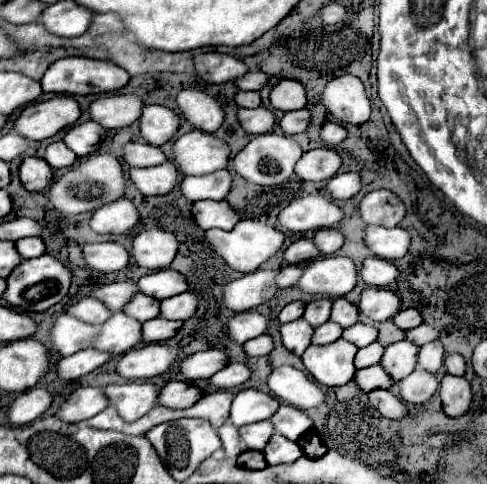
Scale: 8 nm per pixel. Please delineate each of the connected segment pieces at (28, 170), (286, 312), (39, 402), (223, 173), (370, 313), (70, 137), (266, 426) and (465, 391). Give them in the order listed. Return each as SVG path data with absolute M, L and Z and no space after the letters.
M25 158L19 166L19 178L27 190L37 192L51 184L53 174L49 164L43 158Z
M291 302L279 312L279 322L287 324L287 322L293 322L293 320L299 320L303 316L303 310L305 310L303 302Z
M33 388L19 394L15 400L11 400L5 416L11 424L23 426L43 416L51 406L51 402L53 402L53 396L45 388Z
M217 170L205 176L185 176L181 180L181 194L189 202L225 200L229 188L231 188L231 176L227 170Z
M367 288L361 294L361 302L357 308L365 318L373 322L383 322L393 318L399 312L399 298L389 290Z
M87 120L83 124L75 124L67 130L67 134L63 136L63 142L77 154L77 156L87 156L91 152L95 152L99 148L101 138L105 136L105 130L93 122Z
M269 420L247 424L239 428L239 434L241 434L245 450L263 450L273 434L273 424Z
M445 374L439 386L439 396L443 398L443 412L447 416L463 416L471 406L471 386L463 376Z

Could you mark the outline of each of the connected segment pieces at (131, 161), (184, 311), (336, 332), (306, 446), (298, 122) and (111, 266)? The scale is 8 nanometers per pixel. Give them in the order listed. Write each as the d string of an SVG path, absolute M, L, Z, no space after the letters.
M129 142L123 146L123 160L131 168L149 168L149 166L159 166L159 164L167 162L167 156L157 146Z
M183 292L177 296L171 296L167 300L161 300L161 318L165 320L185 320L195 314L197 308L197 298L195 294Z
M325 322L319 328L315 328L315 334L311 338L311 344L315 344L315 346L331 344L331 342L335 342L335 340L341 338L341 332L343 332L341 326L337 326L333 322Z
M309 432L309 434L301 436L299 446L303 448L305 456L309 456L309 458L321 458L321 456L327 452L327 446L321 442L321 438L319 438L315 432L313 432L313 434Z
M295 110L295 112L287 112L283 118L281 118L281 122L279 122L279 126L281 126L281 130L285 132L285 134L299 134L299 132L305 132L307 130L307 126L309 126L309 110Z
M101 242L101 244L87 244L83 248L83 258L91 270L97 272L119 272L129 262L129 252L117 242Z

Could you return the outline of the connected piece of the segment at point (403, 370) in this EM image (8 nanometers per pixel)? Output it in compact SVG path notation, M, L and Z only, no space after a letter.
M407 340L389 344L389 348L385 348L385 354L381 358L381 366L389 372L389 376L399 382L403 380L407 374L411 374L417 366L417 346L413 346Z

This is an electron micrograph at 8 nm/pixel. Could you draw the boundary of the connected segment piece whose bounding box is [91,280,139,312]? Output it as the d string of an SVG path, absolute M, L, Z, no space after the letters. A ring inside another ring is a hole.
M127 280L127 282L111 282L105 286L99 286L97 290L91 292L91 296L97 298L99 302L105 302L105 306L109 306L111 312L121 312L135 292L139 292L137 284Z

